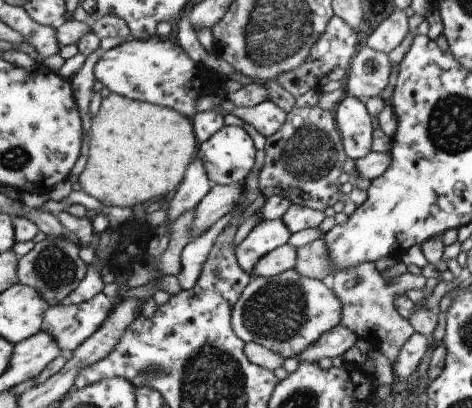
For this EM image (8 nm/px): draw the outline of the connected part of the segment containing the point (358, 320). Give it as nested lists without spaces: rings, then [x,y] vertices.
[[[366,262],[360,263],[360,265],[354,265],[354,267],[348,267],[348,269],[342,269],[342,271],[337,271],[332,276],[330,284],[334,293],[336,293],[336,297],[341,301],[341,326],[352,329],[352,333],[356,333],[359,339],[369,342],[372,348],[377,350],[377,353],[386,355],[392,365],[398,365],[398,361],[396,361],[398,355],[400,355],[404,345],[406,345],[417,332],[409,319],[404,319],[398,312],[398,309],[396,309],[396,299],[398,299],[400,295],[404,295],[406,291],[410,291],[410,289],[425,289],[426,277],[406,272],[403,275],[398,275],[396,279],[386,281],[384,275],[376,269],[376,265],[374,265],[373,262]]]

